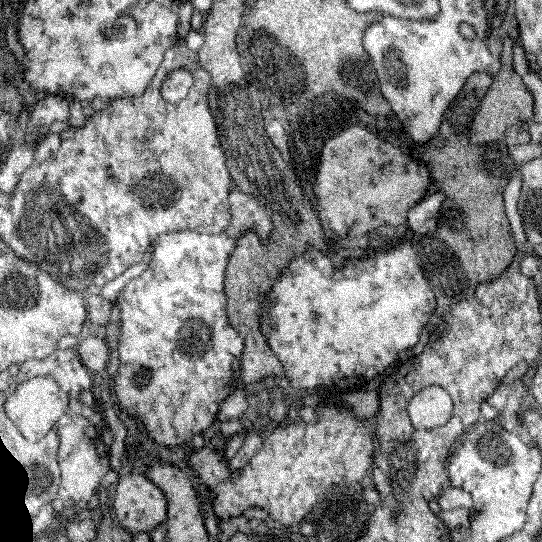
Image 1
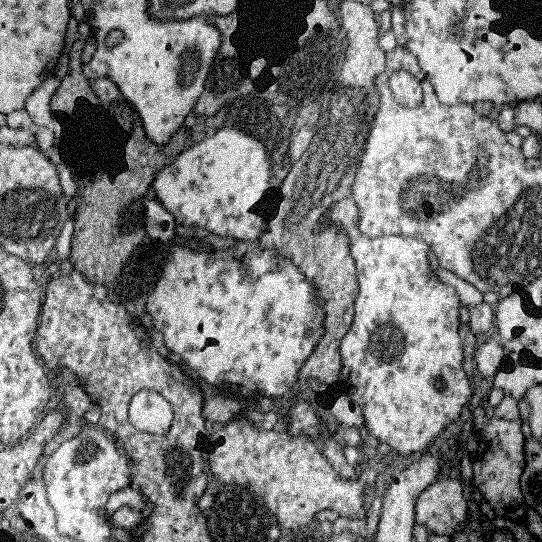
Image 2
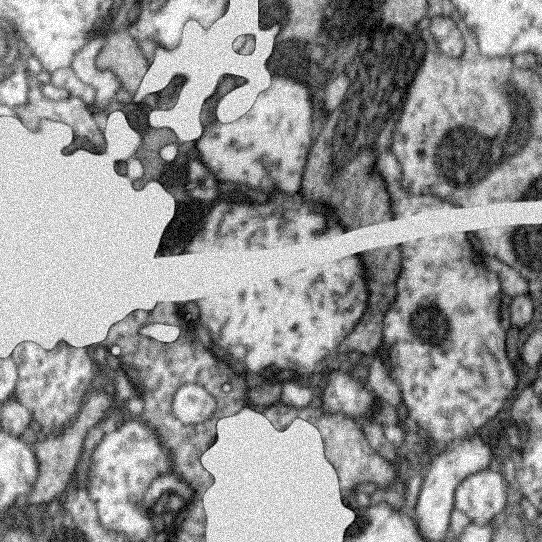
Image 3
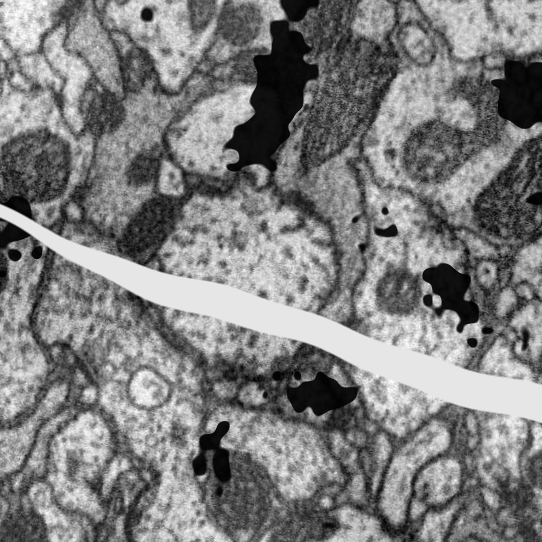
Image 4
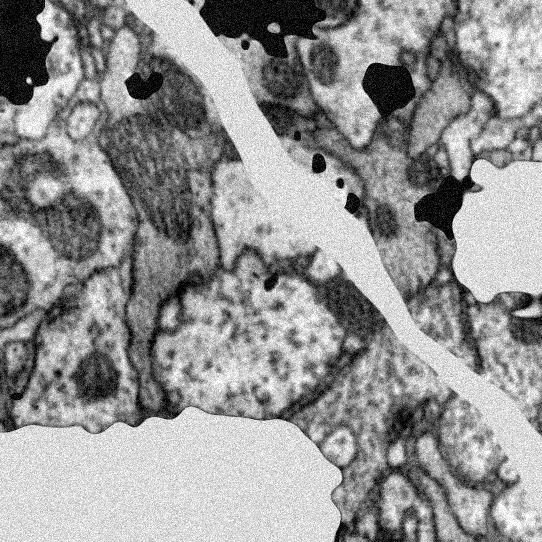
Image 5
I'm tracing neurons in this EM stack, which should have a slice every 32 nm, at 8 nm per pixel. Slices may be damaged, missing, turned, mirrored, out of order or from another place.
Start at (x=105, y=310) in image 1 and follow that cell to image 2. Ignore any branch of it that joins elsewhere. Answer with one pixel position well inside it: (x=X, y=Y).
(x=480, y=320)

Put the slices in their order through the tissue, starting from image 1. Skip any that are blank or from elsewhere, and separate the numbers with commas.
1, 2, 3, 4, 5

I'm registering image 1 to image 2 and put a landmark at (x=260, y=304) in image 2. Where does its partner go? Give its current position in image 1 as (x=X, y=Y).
(x=321, y=299)

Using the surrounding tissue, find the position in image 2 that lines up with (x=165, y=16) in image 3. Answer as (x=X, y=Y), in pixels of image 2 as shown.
(x=120, y=56)

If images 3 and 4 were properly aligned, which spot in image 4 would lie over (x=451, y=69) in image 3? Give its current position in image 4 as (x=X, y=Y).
(x=420, y=75)

